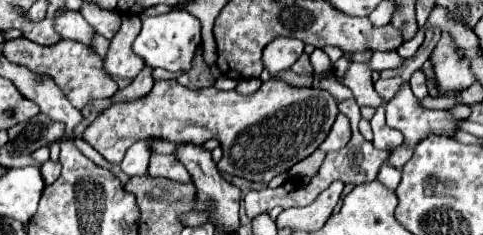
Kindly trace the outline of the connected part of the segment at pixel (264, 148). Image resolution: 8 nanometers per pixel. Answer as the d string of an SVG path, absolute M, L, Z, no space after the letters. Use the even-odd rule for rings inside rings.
M276 77L264 81L250 97L216 87L188 89L178 81L156 81L146 97L116 103L106 109L82 137L110 163L120 163L128 147L138 139L162 137L172 143L202 145L214 137L224 149L224 157L218 163L222 173L254 183L268 183L294 163L312 155L326 139L336 115L338 101L330 91L294 87Z

